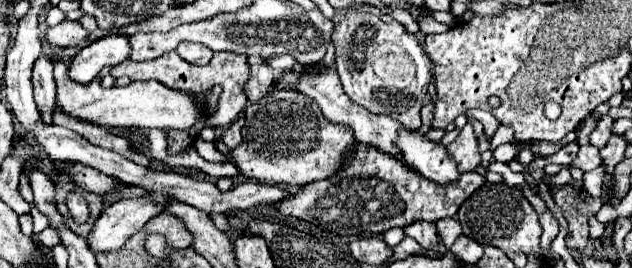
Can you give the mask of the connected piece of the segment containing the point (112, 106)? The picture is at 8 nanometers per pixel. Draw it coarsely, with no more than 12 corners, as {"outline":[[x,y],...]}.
{"outline":[[54,64],[56,103],[106,127],[190,129],[216,111],[160,81],[104,89]]}

